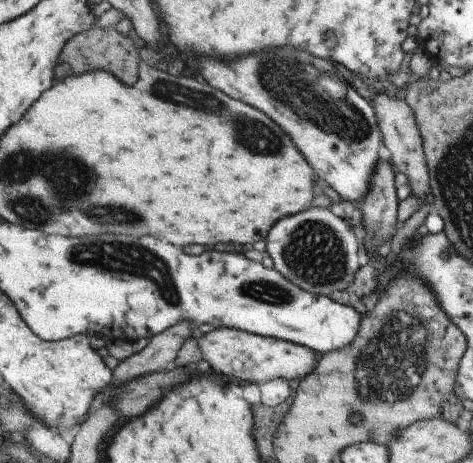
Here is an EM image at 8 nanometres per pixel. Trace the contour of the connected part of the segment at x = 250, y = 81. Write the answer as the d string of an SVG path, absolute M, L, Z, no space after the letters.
M277 48L271 52L247 56L247 60L221 62L215 58L207 58L201 70L207 80L215 84L215 88L223 88L229 96L247 100L269 116L275 116L275 120L279 120L279 124L283 124L283 128L291 132L291 138L295 139L295 144L315 168L319 178L333 186L343 198L360 204L369 194L371 180L377 174L381 160L387 155L384 134L375 107L347 80L343 82L337 76L335 64L329 64L327 60L321 60L311 52L303 52L297 48Z

